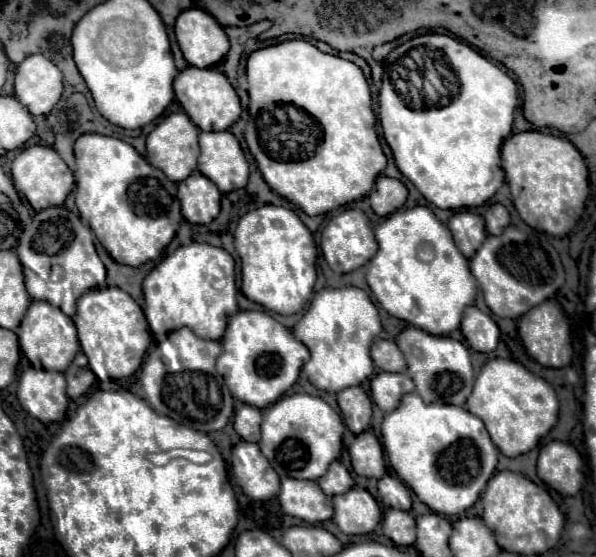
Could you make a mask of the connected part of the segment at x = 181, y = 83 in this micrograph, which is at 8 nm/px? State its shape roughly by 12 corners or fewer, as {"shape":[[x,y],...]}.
{"shape":[[185,67],[173,83],[201,131],[225,131],[241,115],[221,71]]}

